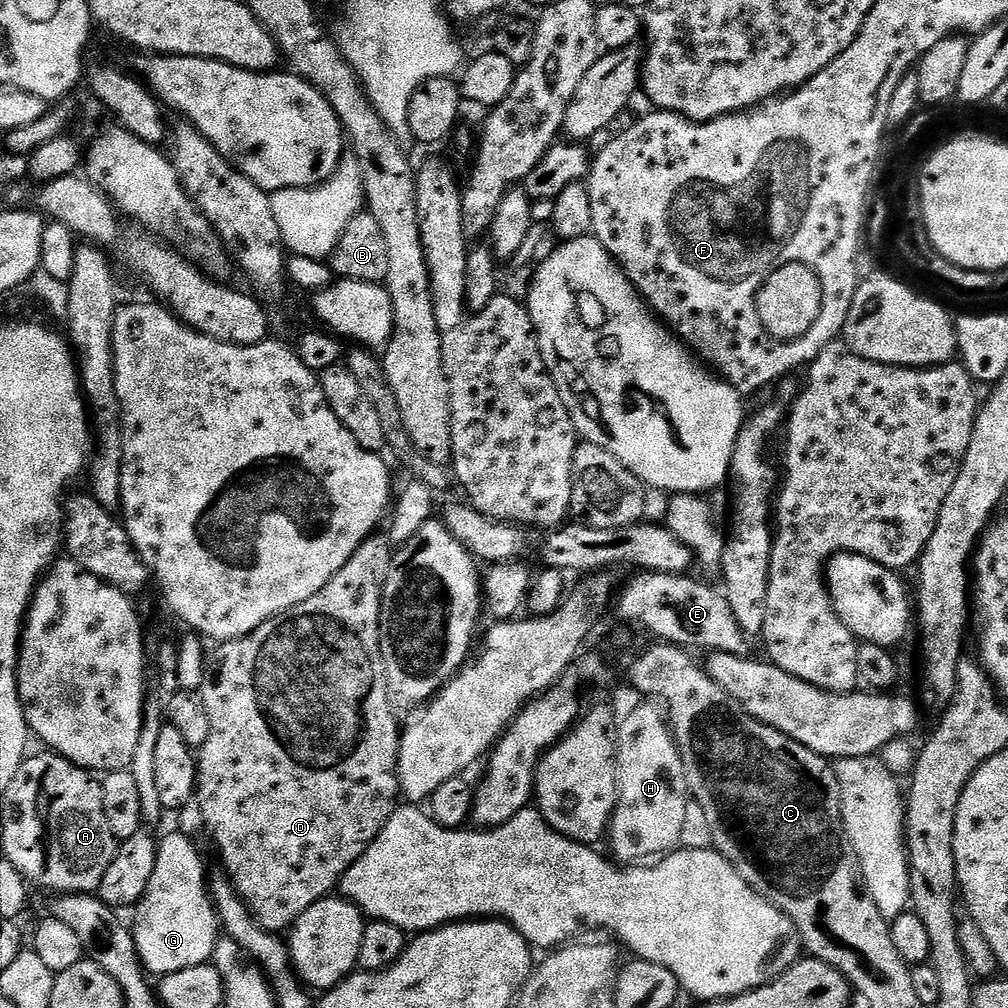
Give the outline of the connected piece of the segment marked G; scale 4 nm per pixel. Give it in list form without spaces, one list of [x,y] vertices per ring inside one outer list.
[[[172,830],[172,833],[159,839],[153,877],[150,878],[146,894],[132,912],[134,918],[132,924],[130,920],[130,931],[134,938],[135,949],[138,950],[141,967],[158,978],[177,973],[178,970],[209,963],[222,936],[219,917],[208,895],[208,873],[206,874],[204,870],[204,860],[192,843],[194,842],[191,837],[179,830]]]

